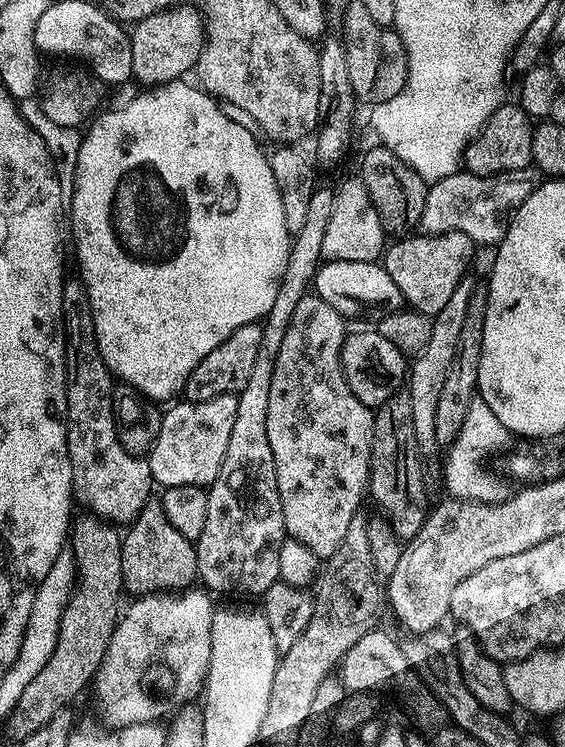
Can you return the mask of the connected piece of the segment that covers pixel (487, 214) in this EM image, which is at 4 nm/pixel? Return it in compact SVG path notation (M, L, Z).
M532 166L503 176L476 176L467 170L455 172L429 187L419 227L430 236L461 232L472 239L473 245L499 245L508 229L508 221L518 206L530 198L530 194L541 182L541 173Z

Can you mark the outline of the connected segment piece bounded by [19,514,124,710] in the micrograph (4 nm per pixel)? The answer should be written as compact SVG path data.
M80 515L70 525L70 551L76 559L76 587L72 589L72 596L62 614L58 646L54 646L54 654L50 654L50 662L42 666L38 678L34 678L34 682L22 690L19 702L21 709L67 709L67 704L87 684L89 687L95 681L96 671L102 666L102 658L106 654L106 646L110 646L110 638L122 615L120 596L124 592L124 583L121 533L99 517Z

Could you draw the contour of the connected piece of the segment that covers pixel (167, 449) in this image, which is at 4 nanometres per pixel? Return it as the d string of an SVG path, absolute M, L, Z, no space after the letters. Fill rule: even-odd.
M222 394L206 402L176 402L180 404L173 403L173 408L161 415L158 438L146 457L153 481L161 489L170 486L204 488L214 483L222 470L235 418L242 412L240 399L239 395Z

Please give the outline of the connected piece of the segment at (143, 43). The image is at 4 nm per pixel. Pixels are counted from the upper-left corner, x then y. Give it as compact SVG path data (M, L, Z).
M181 2L176 8L167 8L135 21L130 28L132 42L132 74L144 86L171 84L195 69L206 43L206 20L201 9Z

